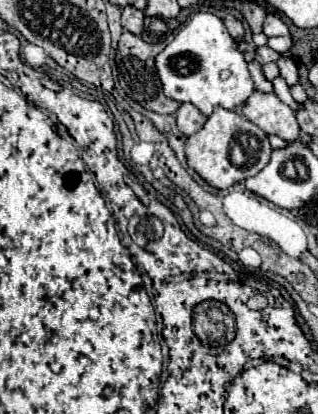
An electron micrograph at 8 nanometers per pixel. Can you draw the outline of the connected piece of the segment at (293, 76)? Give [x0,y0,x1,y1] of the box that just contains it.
[277,56,299,86]

